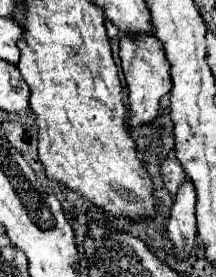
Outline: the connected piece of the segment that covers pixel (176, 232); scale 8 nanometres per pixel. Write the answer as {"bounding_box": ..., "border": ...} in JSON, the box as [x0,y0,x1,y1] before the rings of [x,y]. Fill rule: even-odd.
{"bounding_box":[167,178,197,258],"border":[[[185,178],[179,186],[171,218],[167,224],[167,234],[175,244],[177,256],[183,258],[197,244],[197,220],[195,220],[195,186],[191,178]]]}

